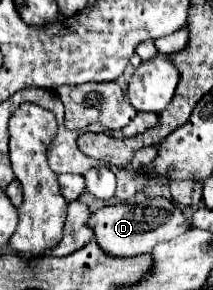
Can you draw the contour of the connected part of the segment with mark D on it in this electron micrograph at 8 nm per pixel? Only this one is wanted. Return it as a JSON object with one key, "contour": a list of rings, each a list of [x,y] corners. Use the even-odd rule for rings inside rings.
{"contour":[[[141,197],[141,199],[129,201],[129,203],[107,205],[99,211],[95,211],[89,217],[87,225],[89,225],[89,229],[95,231],[97,245],[111,257],[145,255],[157,243],[171,241],[189,229],[189,221],[179,211],[179,207],[173,205],[173,201],[163,199],[163,197]]]}

